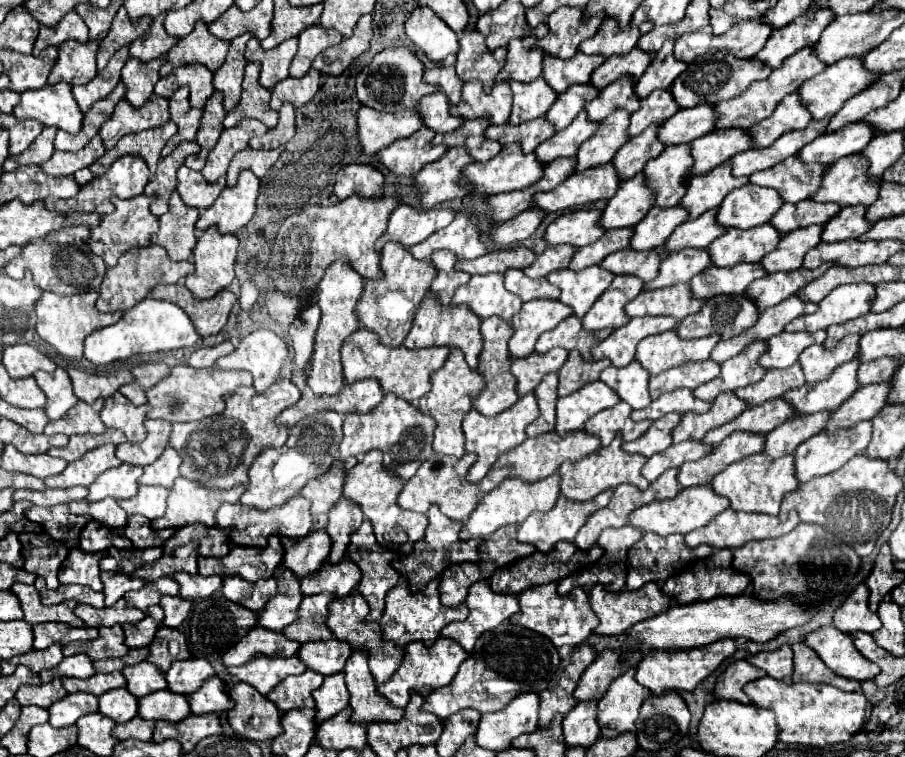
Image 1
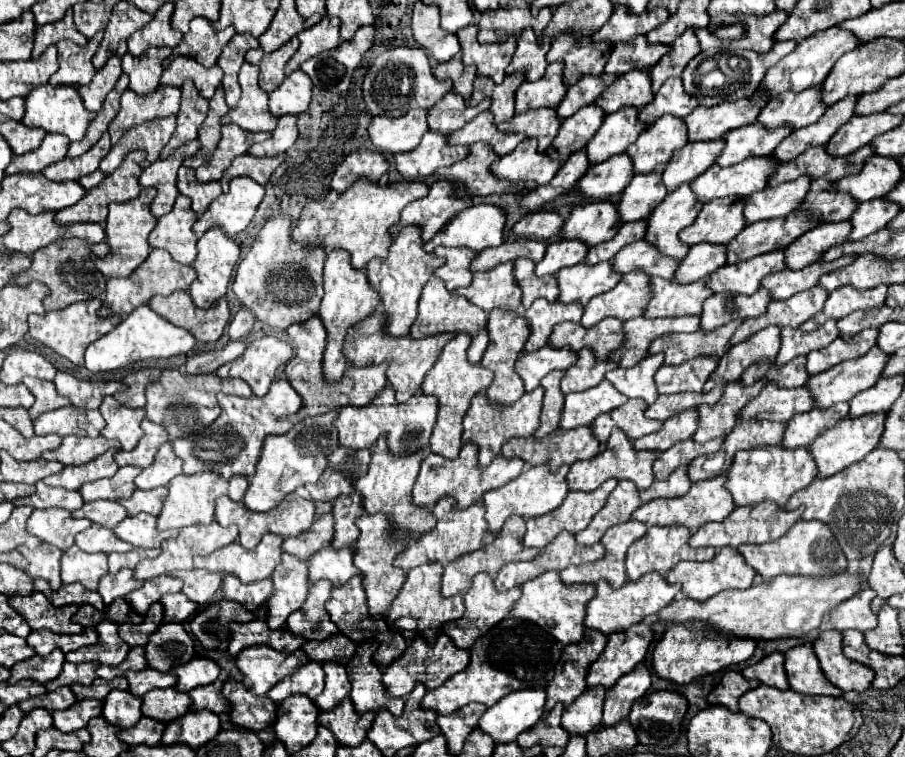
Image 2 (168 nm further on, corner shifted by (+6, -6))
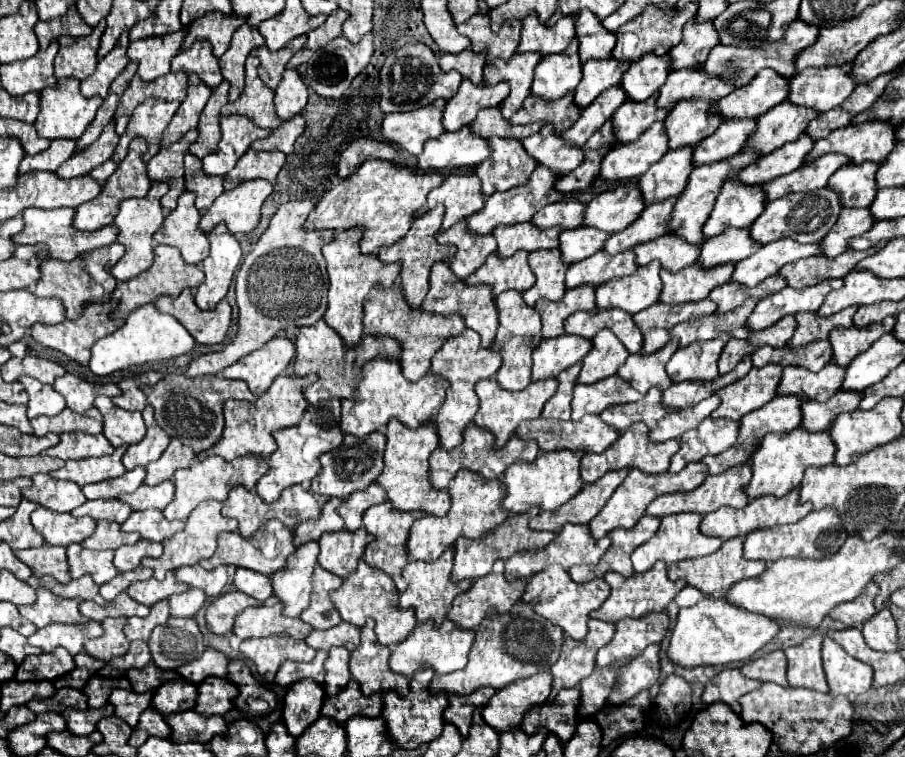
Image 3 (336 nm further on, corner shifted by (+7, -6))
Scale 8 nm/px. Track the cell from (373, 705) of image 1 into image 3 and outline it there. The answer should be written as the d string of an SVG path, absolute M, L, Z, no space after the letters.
M368 618L361 629L360 645L351 653L350 673L365 695L395 689L405 697L409 693L409 679L389 671L391 649L378 643L374 628L375 621Z

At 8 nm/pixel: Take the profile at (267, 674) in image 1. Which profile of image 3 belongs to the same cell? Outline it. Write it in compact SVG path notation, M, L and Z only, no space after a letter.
M289 635L245 639L239 649L245 657L249 657L255 663L255 667L265 683L273 683L273 677L283 661L287 661L287 659L311 661L315 657L313 647L309 647L305 641L289 639Z

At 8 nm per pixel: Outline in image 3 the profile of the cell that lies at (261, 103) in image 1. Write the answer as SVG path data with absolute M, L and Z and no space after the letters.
M247 57L247 65L245 65L245 89L239 95L237 101L227 103L221 111L221 115L245 115L249 117L255 125L259 127L267 127L267 129L275 129L277 125L281 125L283 121L279 119L279 115L275 113L273 107L273 97L275 93L259 79L257 75L257 67L259 67L259 59L257 57Z

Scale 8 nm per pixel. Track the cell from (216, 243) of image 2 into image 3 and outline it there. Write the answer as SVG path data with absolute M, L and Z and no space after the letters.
M225 223L217 225L209 233L209 243L211 243L209 257L201 263L205 281L197 287L195 293L199 309L213 309L227 295L227 289L241 261L241 245L227 231Z

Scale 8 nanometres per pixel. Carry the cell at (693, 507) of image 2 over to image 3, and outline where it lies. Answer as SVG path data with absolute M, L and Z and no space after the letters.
M749 463L731 467L729 471L723 471L721 475L709 475L705 479L703 485L699 485L697 489L689 491L689 493L667 493L667 495L659 495L653 500L653 503L646 509L646 514L655 515L655 517L665 517L671 514L683 513L683 511L695 511L701 515L707 515L723 505L729 505L733 509L741 509L749 503L749 497L745 495L745 491L741 491L741 487L745 487L745 483L749 483Z

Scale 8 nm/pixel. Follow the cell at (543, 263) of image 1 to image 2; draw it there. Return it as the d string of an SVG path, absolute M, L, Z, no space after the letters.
M578 241L550 243L544 259L540 263L536 263L536 275L546 277L546 275L554 275L556 271L560 271L564 267L572 267L584 259L586 251L588 251L588 247Z

